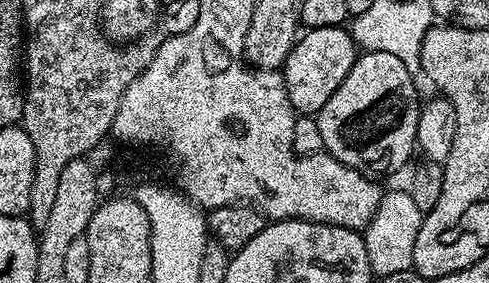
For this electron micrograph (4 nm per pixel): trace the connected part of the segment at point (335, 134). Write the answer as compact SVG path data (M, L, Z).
M372 50L360 53L356 57L353 68L349 68L349 76L341 80L337 92L329 96L329 100L317 115L321 128L323 150L341 160L358 174L380 176L391 174L399 170L414 155L417 150L415 137L417 136L417 120L421 97L415 91L416 79L407 71L405 64L397 60L397 56L389 56L389 52L373 52Z

